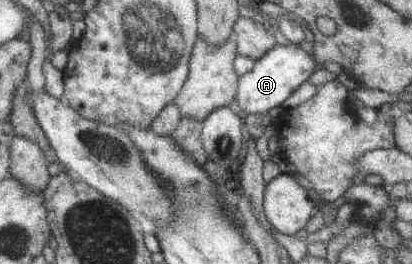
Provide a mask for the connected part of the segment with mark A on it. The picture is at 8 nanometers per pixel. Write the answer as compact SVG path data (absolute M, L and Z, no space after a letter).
M278 44L277 48L269 49L264 56L255 60L251 71L241 75L235 109L242 109L247 115L267 113L268 109L281 105L301 83L305 83L316 68L313 57L307 55L297 44Z

